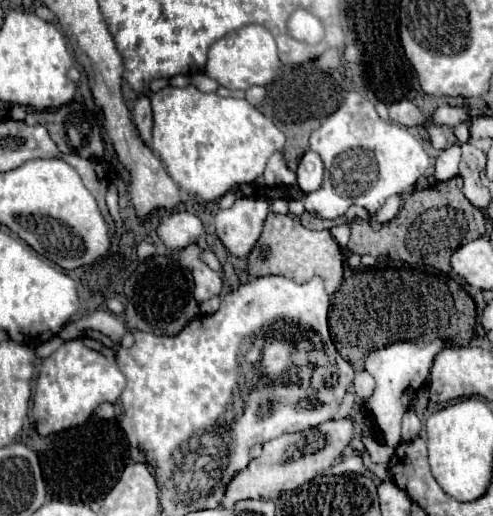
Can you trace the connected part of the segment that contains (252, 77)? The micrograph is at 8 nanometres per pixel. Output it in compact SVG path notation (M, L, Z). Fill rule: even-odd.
M245 25L221 37L207 55L205 75L215 79L227 89L249 89L253 85L267 85L279 73L279 55L273 35L261 25Z

